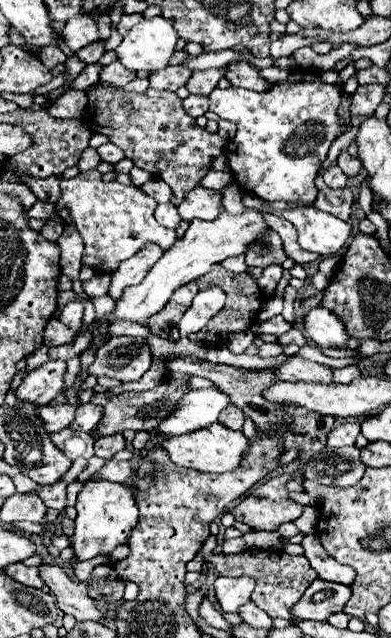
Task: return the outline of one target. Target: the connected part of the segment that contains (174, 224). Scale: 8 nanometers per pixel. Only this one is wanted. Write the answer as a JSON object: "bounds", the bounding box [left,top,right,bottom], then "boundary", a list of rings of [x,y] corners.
{"bounds":[154,204,180,230],"boundary":[[[158,204],[158,208],[156,208],[154,216],[156,216],[156,220],[158,220],[162,226],[172,228],[172,230],[176,230],[176,228],[178,228],[178,224],[180,224],[178,210],[176,210],[176,206],[174,206],[174,204]]]}

